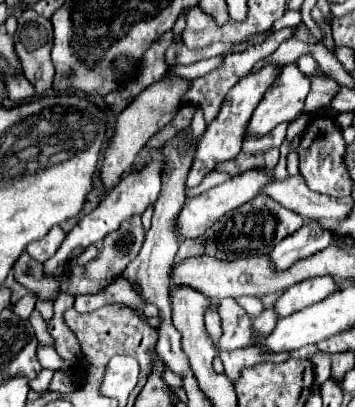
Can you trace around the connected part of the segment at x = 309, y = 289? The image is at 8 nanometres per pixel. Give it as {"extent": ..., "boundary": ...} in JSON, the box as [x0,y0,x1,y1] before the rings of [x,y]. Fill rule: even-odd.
{"extent":[275,275,339,317],"boundary":[[[325,275],[325,277],[319,277],[319,279],[307,279],[303,283],[297,283],[293,287],[289,287],[275,303],[275,309],[281,317],[285,315],[291,315],[299,309],[305,309],[309,307],[311,303],[319,303],[323,301],[327,295],[339,291],[339,283]]]}

